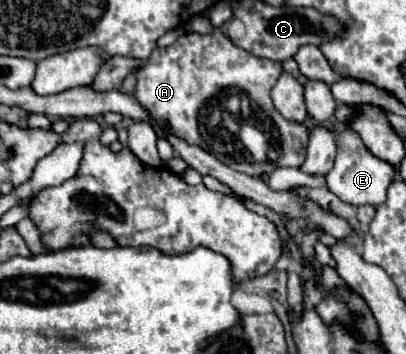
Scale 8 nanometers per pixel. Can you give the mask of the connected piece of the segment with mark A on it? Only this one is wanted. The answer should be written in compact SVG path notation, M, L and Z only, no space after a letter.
M215 29L211 35L187 33L187 35L181 35L173 45L165 49L157 47L151 53L151 57L147 59L147 65L139 69L133 97L149 113L151 119L163 121L171 135L183 139L189 145L197 145L205 151L211 151L209 143L203 139L199 125L197 125L199 109L225 87L243 89L249 95L249 99L255 101L277 125L279 135L281 135L281 155L275 161L265 161L265 163L235 161L233 157L219 155L219 153L217 153L217 159L229 165L231 169L237 169L251 177L261 177L265 173L269 175L277 167L299 167L299 161L303 161L303 145L307 145L307 129L301 123L287 121L271 103L269 91L279 79L279 75L281 75L281 63L263 61L261 57L255 57L247 53L245 49L239 49L237 45L229 43L229 37L223 35L221 29Z

